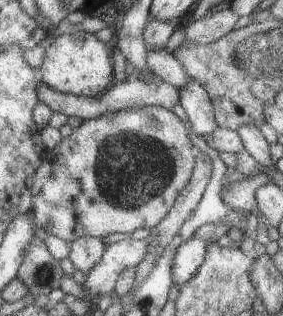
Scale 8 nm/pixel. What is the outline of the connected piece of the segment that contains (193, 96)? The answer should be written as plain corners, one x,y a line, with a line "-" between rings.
195,78
181,88
181,106
187,113
194,133
205,138
214,132
219,124
215,115
213,98
205,84

